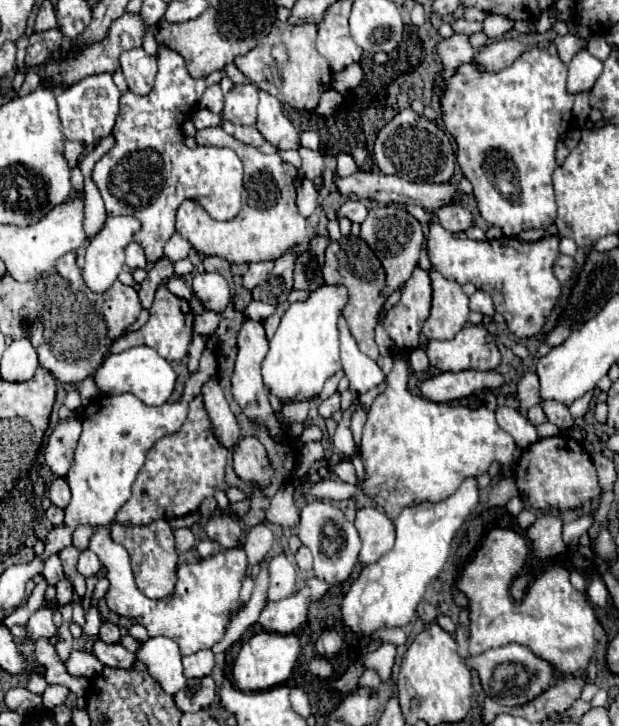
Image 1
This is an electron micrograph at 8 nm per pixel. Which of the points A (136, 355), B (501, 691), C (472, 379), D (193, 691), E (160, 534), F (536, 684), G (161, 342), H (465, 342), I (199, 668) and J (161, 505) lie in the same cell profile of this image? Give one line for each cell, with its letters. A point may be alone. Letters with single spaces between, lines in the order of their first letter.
A
B F
C
D
E
G
H
I
J

